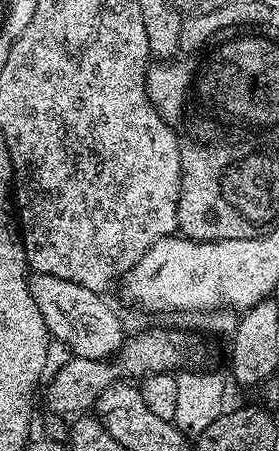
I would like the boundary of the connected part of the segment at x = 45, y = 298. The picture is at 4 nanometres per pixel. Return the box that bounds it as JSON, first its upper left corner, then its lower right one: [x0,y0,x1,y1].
[29,275,127,359]

